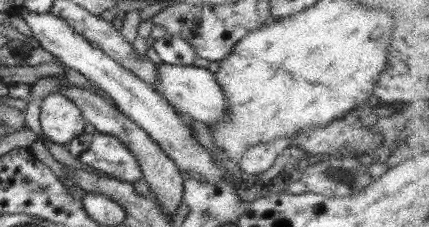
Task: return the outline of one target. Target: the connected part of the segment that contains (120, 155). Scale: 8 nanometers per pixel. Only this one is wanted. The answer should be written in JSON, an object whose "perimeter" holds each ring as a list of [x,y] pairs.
{"perimeter":[[[95,131],[92,135],[82,134],[82,136],[74,137],[71,142],[62,144],[62,148],[65,148],[68,154],[71,154],[72,158],[76,158],[78,162],[115,179],[132,184],[143,178],[135,156],[114,136]]]}

